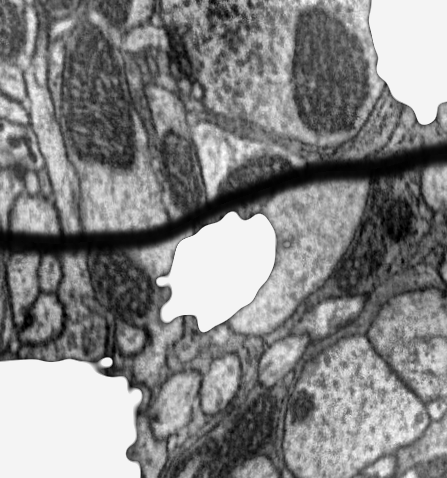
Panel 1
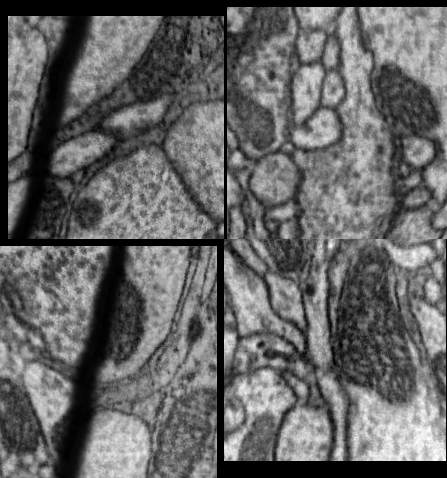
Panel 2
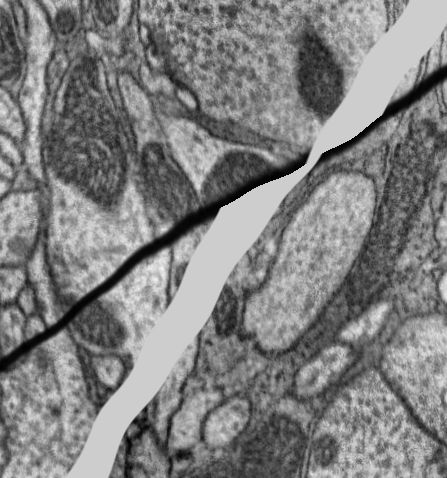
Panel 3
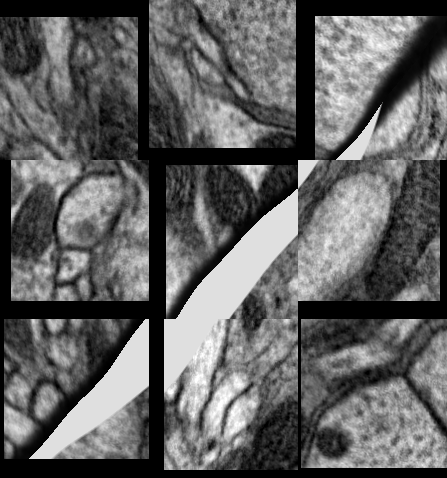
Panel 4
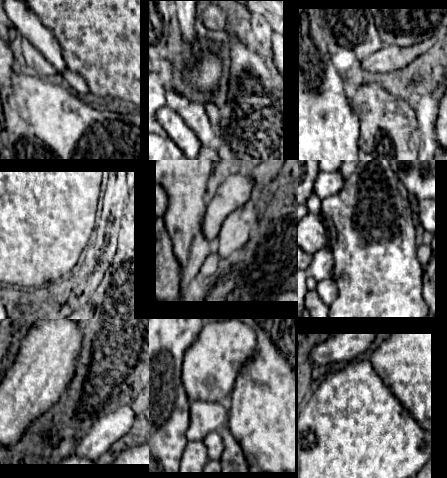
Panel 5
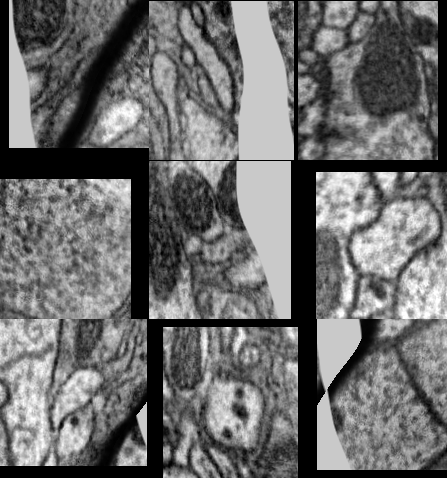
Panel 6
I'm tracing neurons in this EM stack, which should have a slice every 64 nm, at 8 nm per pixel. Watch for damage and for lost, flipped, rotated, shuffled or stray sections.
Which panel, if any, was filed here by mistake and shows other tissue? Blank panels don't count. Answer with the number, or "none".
none

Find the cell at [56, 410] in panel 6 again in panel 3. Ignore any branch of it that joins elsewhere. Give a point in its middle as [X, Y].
[186, 424]

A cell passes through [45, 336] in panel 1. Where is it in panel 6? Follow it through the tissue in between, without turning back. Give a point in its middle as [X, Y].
[332, 40]

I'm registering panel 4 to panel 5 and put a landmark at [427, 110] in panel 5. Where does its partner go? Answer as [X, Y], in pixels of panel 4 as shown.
[297, 288]

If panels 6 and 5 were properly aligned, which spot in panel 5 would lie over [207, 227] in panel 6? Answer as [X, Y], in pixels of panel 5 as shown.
[361, 44]

